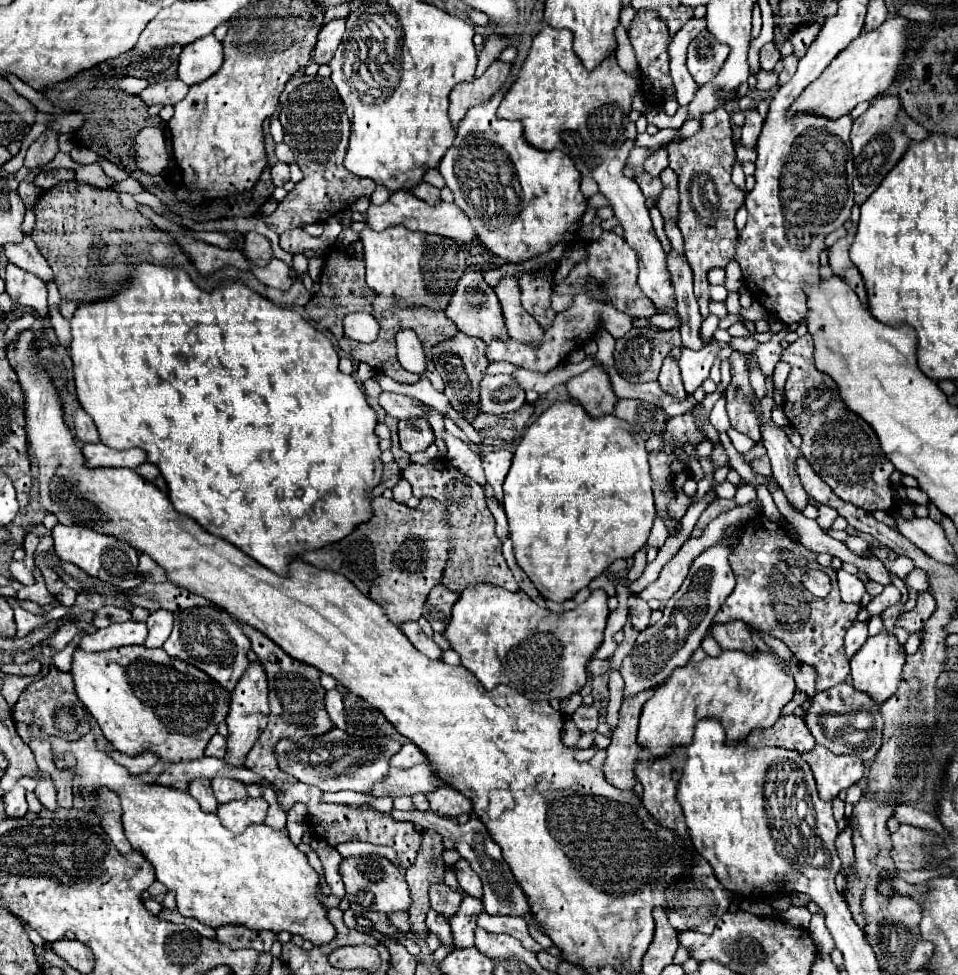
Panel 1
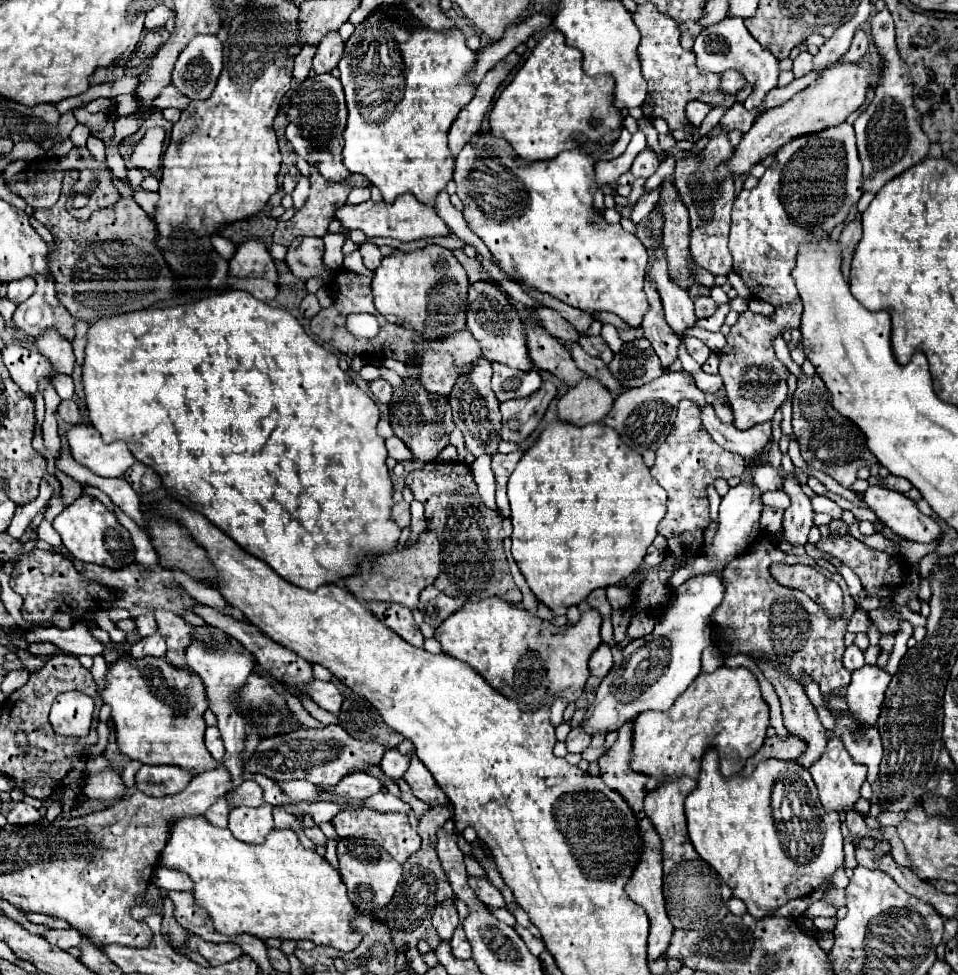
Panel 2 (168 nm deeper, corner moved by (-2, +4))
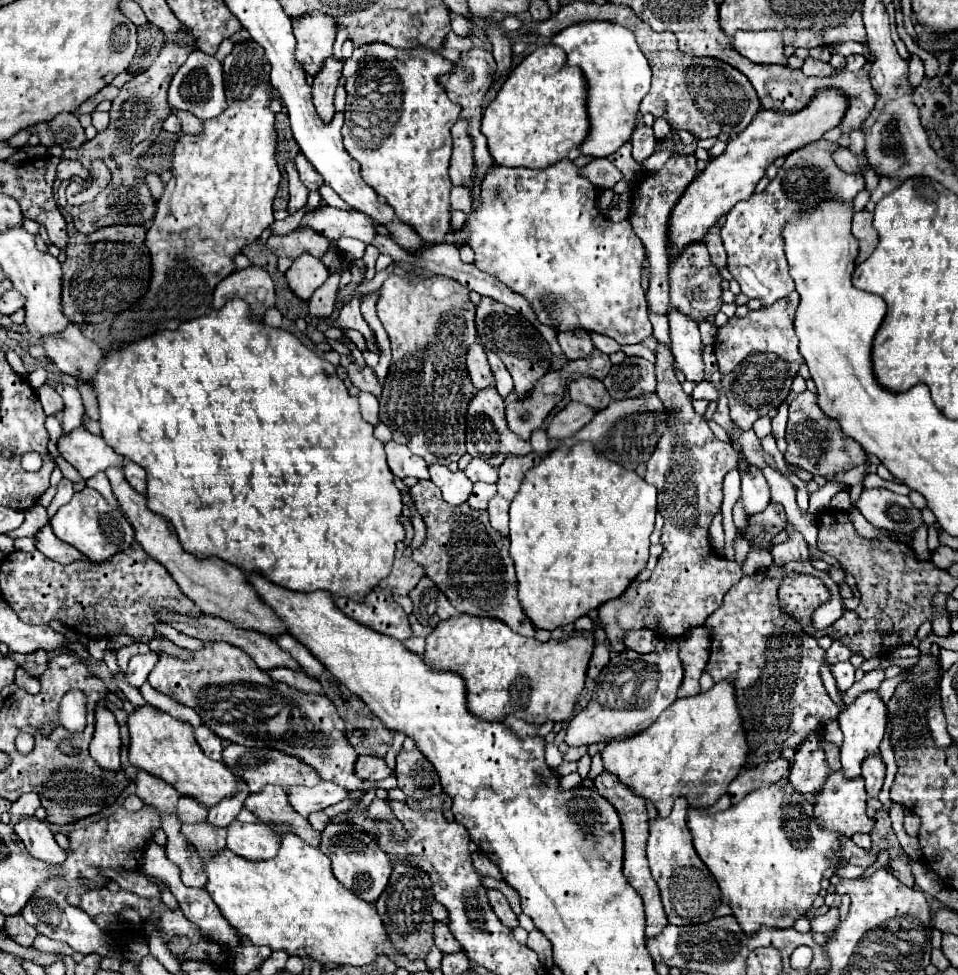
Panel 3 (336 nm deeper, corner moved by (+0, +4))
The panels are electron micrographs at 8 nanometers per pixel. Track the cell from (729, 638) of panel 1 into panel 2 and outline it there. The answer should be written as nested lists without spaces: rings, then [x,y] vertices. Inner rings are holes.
[[[751,655],[751,659],[757,663],[757,667],[761,669],[761,673],[767,677],[767,681],[775,687],[775,693],[777,693],[777,695],[779,695],[779,699],[781,699],[783,723],[785,723],[787,731],[789,731],[789,733],[793,733],[793,735],[797,735],[797,737],[801,737],[801,739],[805,739],[807,749],[805,749],[805,753],[803,753],[801,757],[797,757],[797,763],[801,763],[801,765],[809,767],[809,765],[811,765],[811,763],[813,763],[813,761],[823,753],[823,749],[825,749],[825,745],[827,745],[827,741],[829,741],[827,731],[825,731],[825,727],[821,725],[821,721],[819,721],[819,717],[817,717],[815,707],[813,707],[813,705],[811,705],[811,701],[807,699],[803,685],[801,685],[793,675],[789,675],[789,673],[781,671],[779,667],[775,667],[775,665],[773,665],[771,661],[767,661],[767,659],[755,659],[753,655]]]

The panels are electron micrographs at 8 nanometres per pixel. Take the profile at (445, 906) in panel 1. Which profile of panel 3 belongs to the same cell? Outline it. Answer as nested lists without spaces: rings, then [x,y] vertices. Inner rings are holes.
[[[435,923],[435,945],[443,955],[447,953],[459,953],[463,951],[459,943],[455,943],[455,937],[451,937],[451,931],[445,923]]]

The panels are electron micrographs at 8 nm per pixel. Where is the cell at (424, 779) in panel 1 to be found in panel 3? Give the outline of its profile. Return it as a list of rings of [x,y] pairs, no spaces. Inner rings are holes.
[[[321,781],[315,787],[289,787],[287,793],[291,807],[303,817],[307,817],[313,811],[321,811],[333,803],[339,803],[349,795],[345,789],[331,781]]]

